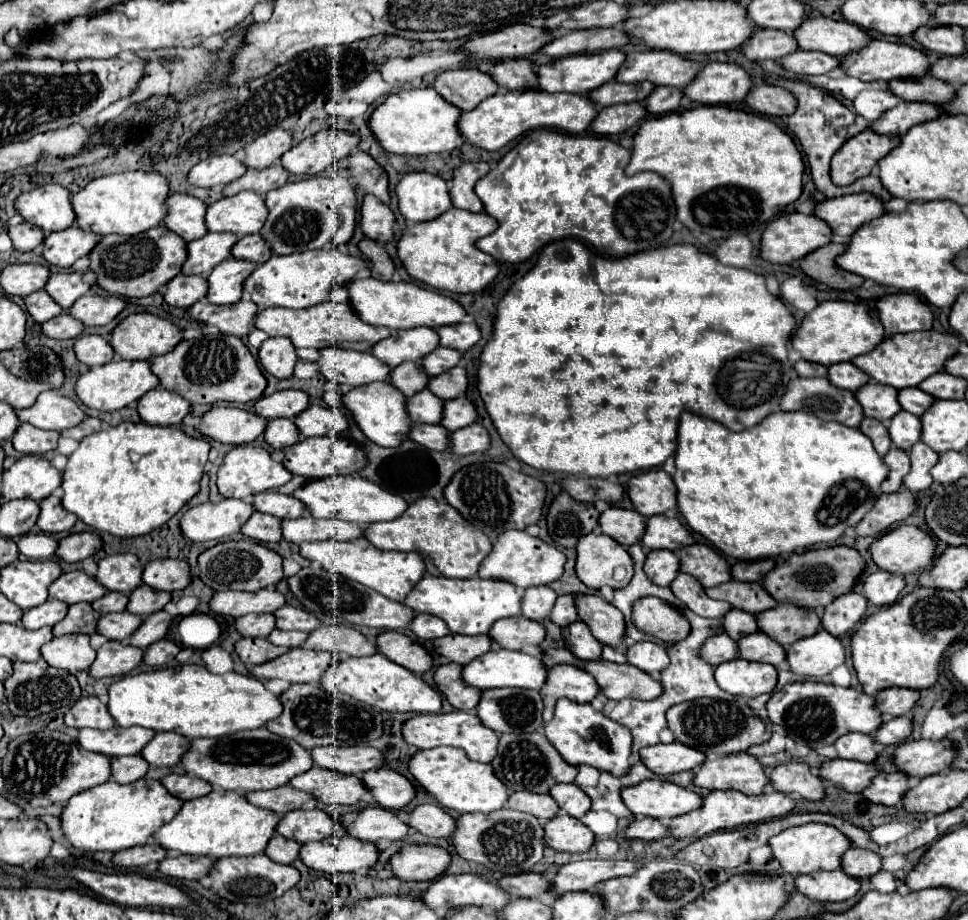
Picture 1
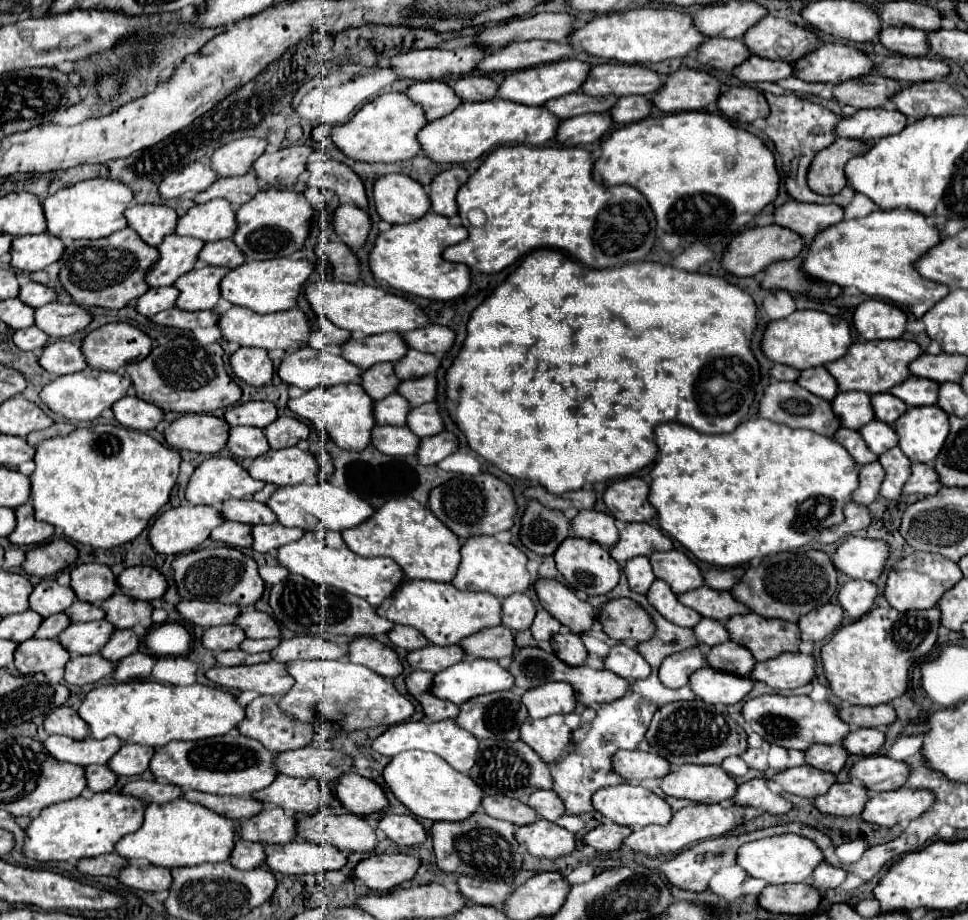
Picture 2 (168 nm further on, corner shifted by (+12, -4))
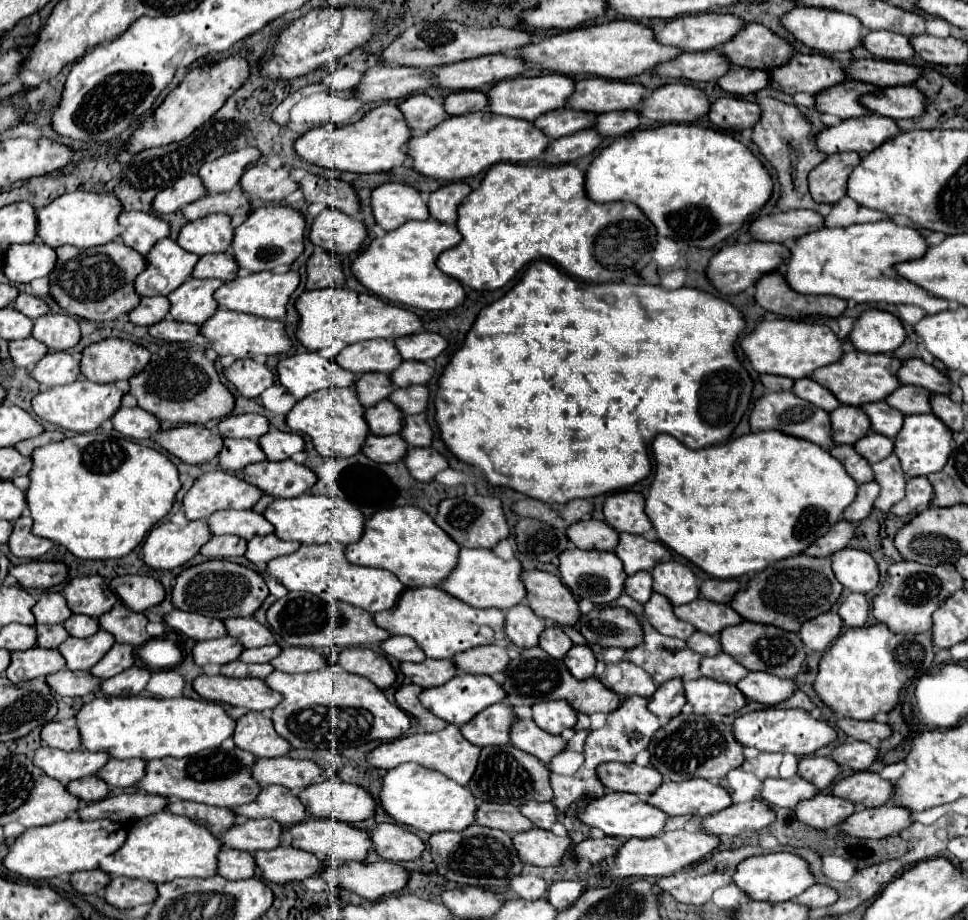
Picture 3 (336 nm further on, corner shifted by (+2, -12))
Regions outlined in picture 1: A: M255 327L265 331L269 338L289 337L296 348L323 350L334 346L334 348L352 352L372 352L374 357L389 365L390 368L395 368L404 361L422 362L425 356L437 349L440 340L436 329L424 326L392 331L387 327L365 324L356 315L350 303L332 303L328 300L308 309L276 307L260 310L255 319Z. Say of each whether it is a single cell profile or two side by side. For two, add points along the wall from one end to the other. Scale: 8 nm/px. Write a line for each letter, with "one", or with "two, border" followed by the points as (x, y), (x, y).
A: two, border (392, 331), (389, 336), (380, 340), (371, 349), (372, 351)

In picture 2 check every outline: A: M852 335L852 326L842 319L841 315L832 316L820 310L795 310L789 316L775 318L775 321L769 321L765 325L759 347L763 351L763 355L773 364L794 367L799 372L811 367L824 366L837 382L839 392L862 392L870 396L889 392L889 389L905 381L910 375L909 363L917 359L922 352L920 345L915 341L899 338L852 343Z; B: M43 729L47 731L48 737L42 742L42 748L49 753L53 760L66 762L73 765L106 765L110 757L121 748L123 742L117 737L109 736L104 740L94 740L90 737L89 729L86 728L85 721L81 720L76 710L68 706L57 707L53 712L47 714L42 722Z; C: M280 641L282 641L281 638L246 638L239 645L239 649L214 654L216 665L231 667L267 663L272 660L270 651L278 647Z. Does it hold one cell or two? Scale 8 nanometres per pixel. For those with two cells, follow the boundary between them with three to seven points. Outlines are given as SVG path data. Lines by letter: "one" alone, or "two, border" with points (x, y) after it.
A: two, border (852, 344), (843, 356), (830, 360), (823, 365)
B: two, border (49, 735), (53, 733), (61, 734), (75, 739), (89, 736)
C: two, border (239, 649), (241, 648), (250, 653), (269, 652)

